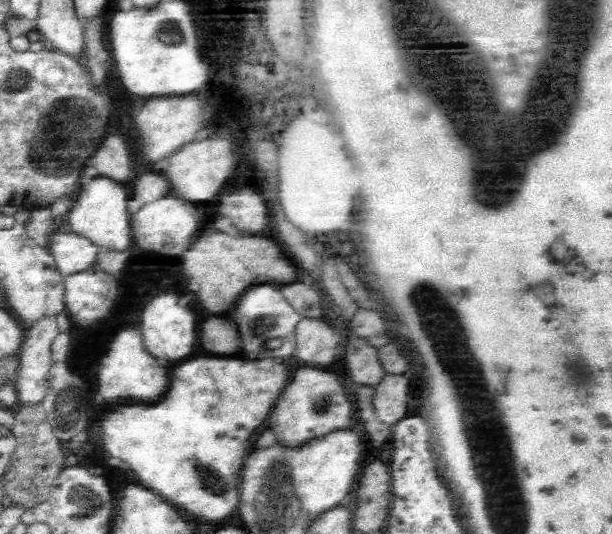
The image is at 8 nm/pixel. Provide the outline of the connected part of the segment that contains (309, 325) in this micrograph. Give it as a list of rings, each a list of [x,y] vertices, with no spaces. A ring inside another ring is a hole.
[[[301,318],[295,326],[296,354],[300,362],[306,364],[330,364],[334,360],[334,350],[338,336],[322,318]]]

